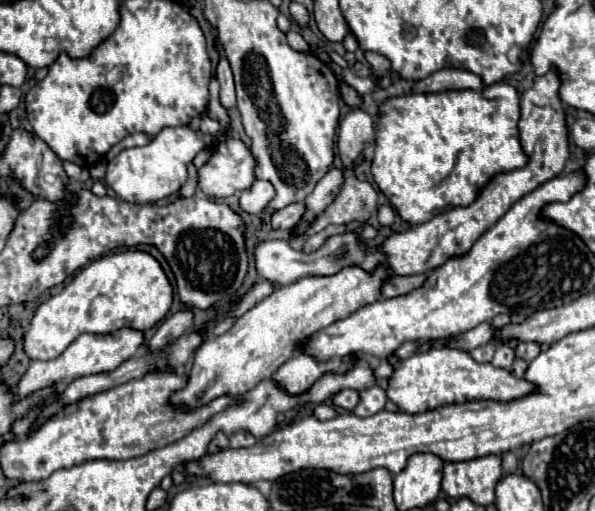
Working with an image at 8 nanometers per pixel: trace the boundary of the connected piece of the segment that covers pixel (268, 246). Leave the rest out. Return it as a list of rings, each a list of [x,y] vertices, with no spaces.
[[[344,232],[338,236],[332,236],[326,240],[326,244],[312,252],[312,254],[304,254],[294,250],[286,240],[268,240],[268,242],[258,242],[256,250],[254,250],[254,266],[256,272],[270,280],[270,282],[278,282],[282,286],[286,284],[294,284],[300,278],[310,278],[310,276],[334,276],[338,274],[342,268],[346,266],[358,266],[366,272],[374,272],[378,266],[386,264],[386,256],[380,252],[368,252],[362,248],[360,240],[356,238],[356,234],[352,232]]]

